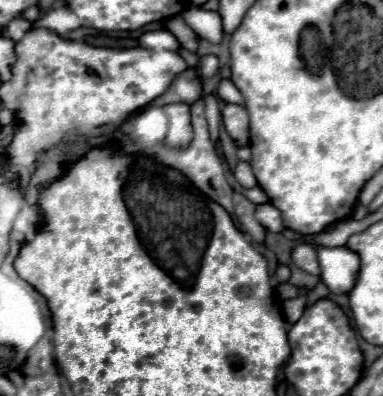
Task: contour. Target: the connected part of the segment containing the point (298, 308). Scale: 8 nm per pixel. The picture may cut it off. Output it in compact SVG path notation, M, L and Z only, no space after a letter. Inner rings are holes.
M302 290L302 296L300 296L300 298L286 300L286 302L284 302L284 314L286 314L286 320L288 320L290 324L296 324L296 322L300 320L300 316L304 314L306 294L308 294L308 290Z

